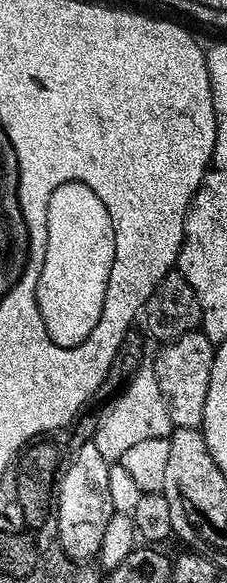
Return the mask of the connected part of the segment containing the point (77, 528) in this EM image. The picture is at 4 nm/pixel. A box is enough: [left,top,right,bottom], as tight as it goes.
[55,442,116,560]

